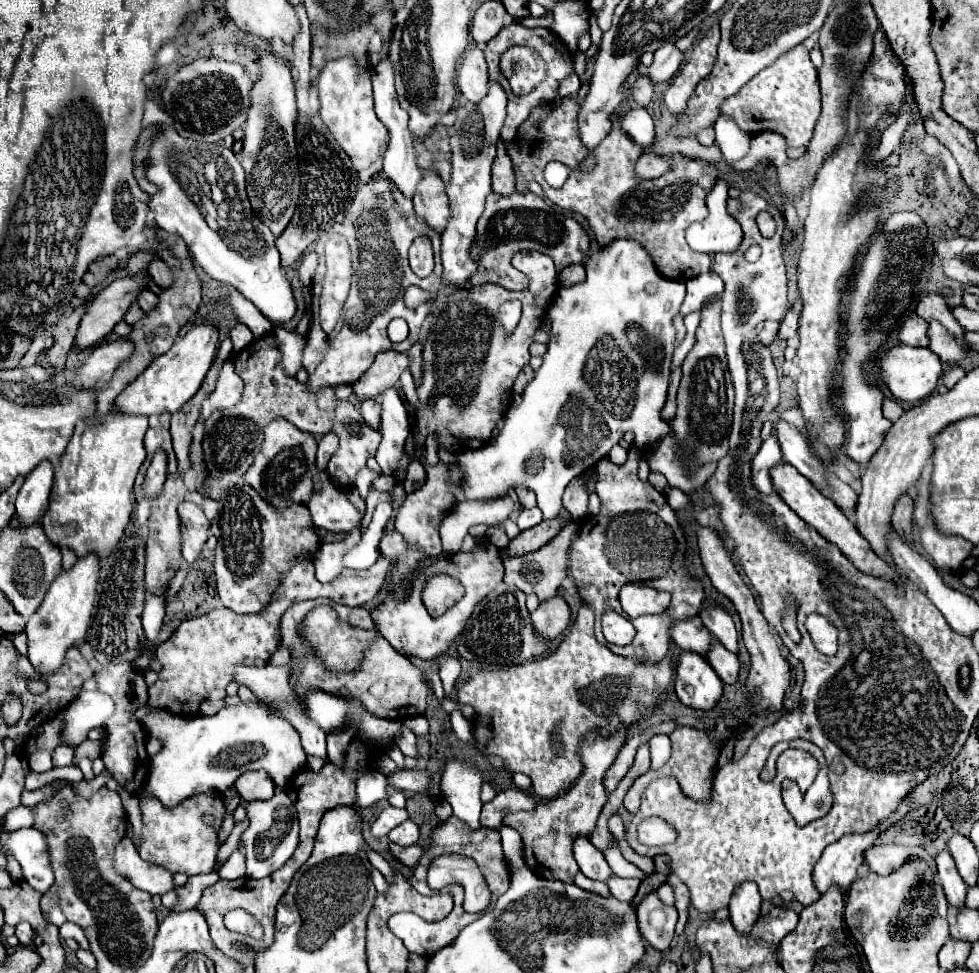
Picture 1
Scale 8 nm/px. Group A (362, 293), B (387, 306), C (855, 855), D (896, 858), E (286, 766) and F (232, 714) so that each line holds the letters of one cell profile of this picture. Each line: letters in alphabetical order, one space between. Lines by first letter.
A B
C
D
E F

